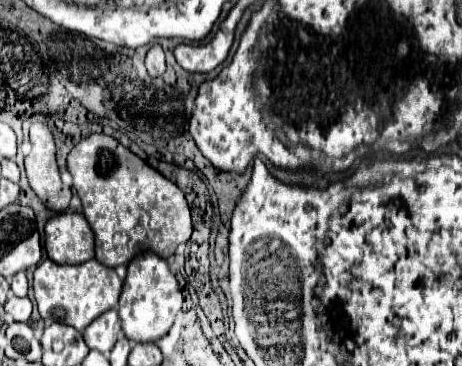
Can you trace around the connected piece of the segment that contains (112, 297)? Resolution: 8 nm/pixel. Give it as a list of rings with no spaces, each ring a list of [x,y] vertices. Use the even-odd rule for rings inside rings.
[[[45,259],[35,269],[35,301],[43,321],[49,323],[65,323],[83,331],[95,317],[113,309],[119,301],[123,281],[115,273],[115,269],[105,267],[97,259],[89,259],[79,265],[57,265],[51,259]]]

